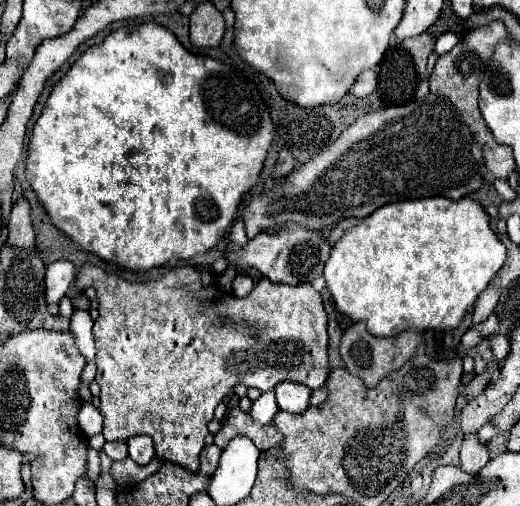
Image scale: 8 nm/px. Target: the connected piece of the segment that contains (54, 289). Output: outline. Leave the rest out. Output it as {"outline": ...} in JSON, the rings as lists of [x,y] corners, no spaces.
{"outline":[[[57,260],[47,266],[47,276],[45,276],[45,296],[47,302],[59,302],[65,292],[69,290],[71,282],[75,278],[75,266],[69,260]]]}

